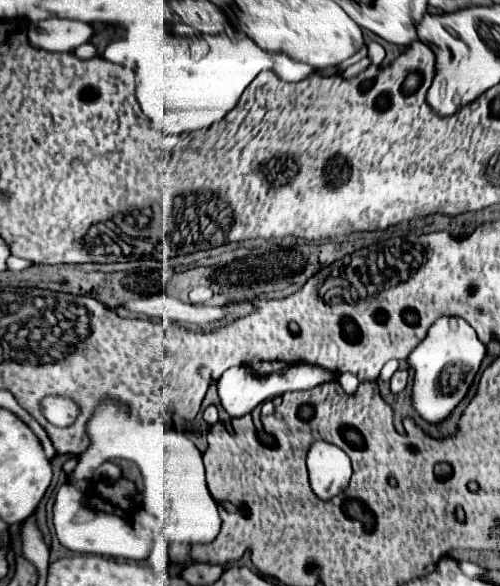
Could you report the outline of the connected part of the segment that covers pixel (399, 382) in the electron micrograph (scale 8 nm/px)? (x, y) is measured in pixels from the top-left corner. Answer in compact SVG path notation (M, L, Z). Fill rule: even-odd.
M397 370L391 378L391 392L399 394L407 386L407 370Z

